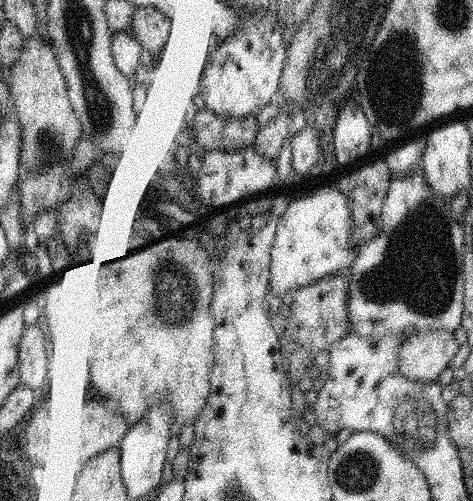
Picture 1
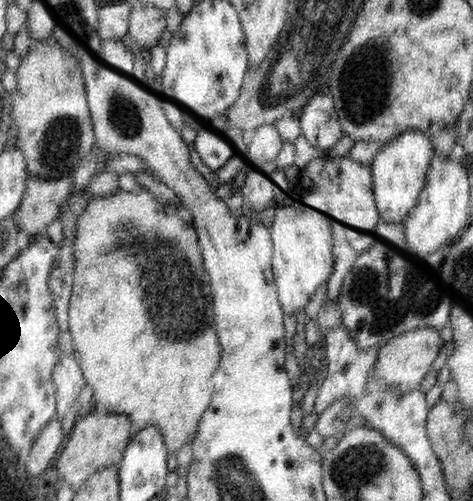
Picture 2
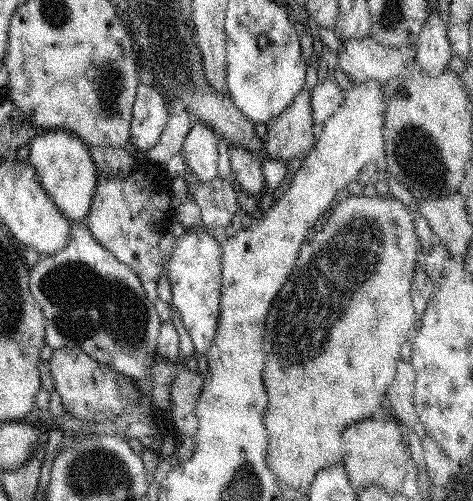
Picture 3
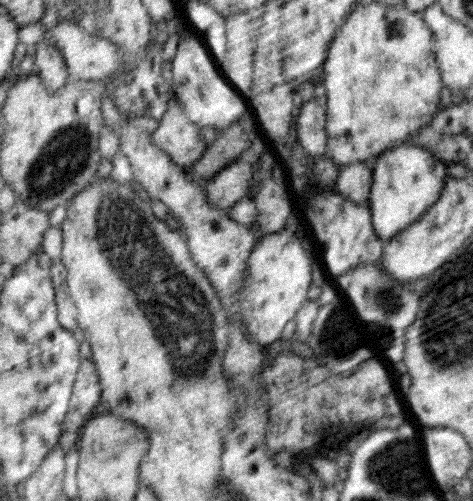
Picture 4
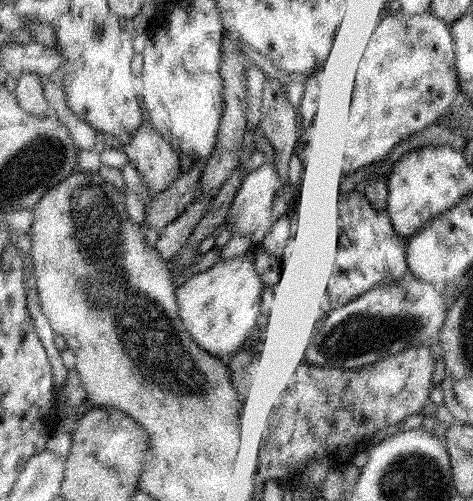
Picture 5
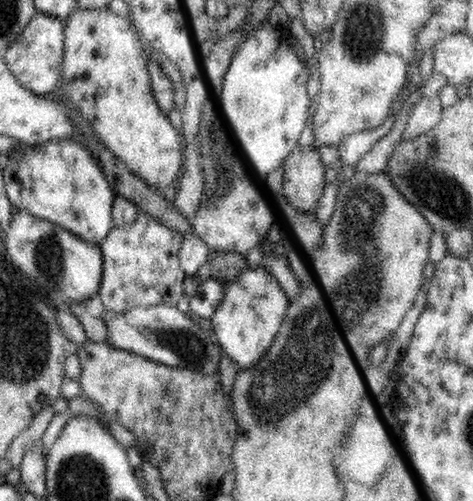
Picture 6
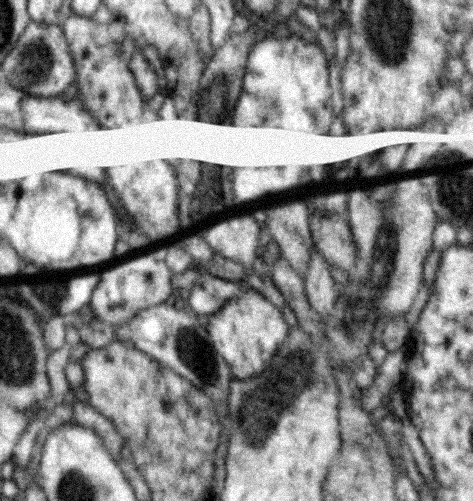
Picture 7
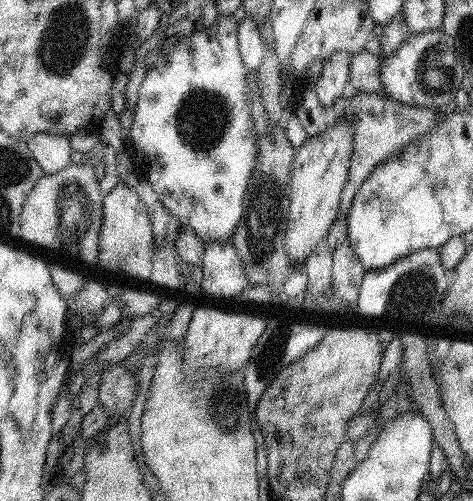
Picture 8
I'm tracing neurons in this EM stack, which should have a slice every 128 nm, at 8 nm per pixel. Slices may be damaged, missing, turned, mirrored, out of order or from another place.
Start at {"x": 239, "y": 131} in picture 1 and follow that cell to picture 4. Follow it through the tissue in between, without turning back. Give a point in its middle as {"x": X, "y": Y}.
{"x": 176, "y": 134}

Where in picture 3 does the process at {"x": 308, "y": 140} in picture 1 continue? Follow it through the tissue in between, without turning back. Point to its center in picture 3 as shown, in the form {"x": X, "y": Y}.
{"x": 199, "y": 152}

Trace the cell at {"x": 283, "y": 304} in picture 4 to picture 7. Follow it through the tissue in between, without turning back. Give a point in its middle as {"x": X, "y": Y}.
{"x": 245, "y": 335}

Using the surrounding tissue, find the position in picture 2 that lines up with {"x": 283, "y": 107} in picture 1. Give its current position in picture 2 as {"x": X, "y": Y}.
{"x": 249, "y": 101}

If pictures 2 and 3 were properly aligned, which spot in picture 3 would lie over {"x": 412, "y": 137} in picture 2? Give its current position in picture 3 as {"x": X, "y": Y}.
{"x": 53, "y": 130}

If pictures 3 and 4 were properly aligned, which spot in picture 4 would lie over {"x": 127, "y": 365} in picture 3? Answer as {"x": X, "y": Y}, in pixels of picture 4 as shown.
{"x": 359, "y": 358}

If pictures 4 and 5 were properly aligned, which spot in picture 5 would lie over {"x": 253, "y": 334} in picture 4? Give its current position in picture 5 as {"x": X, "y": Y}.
{"x": 221, "y": 335}

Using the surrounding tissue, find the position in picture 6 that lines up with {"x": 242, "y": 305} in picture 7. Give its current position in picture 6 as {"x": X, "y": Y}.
{"x": 255, "y": 301}

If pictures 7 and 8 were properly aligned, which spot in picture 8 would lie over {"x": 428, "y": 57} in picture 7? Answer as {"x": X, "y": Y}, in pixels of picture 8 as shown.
{"x": 35, "y": 76}

